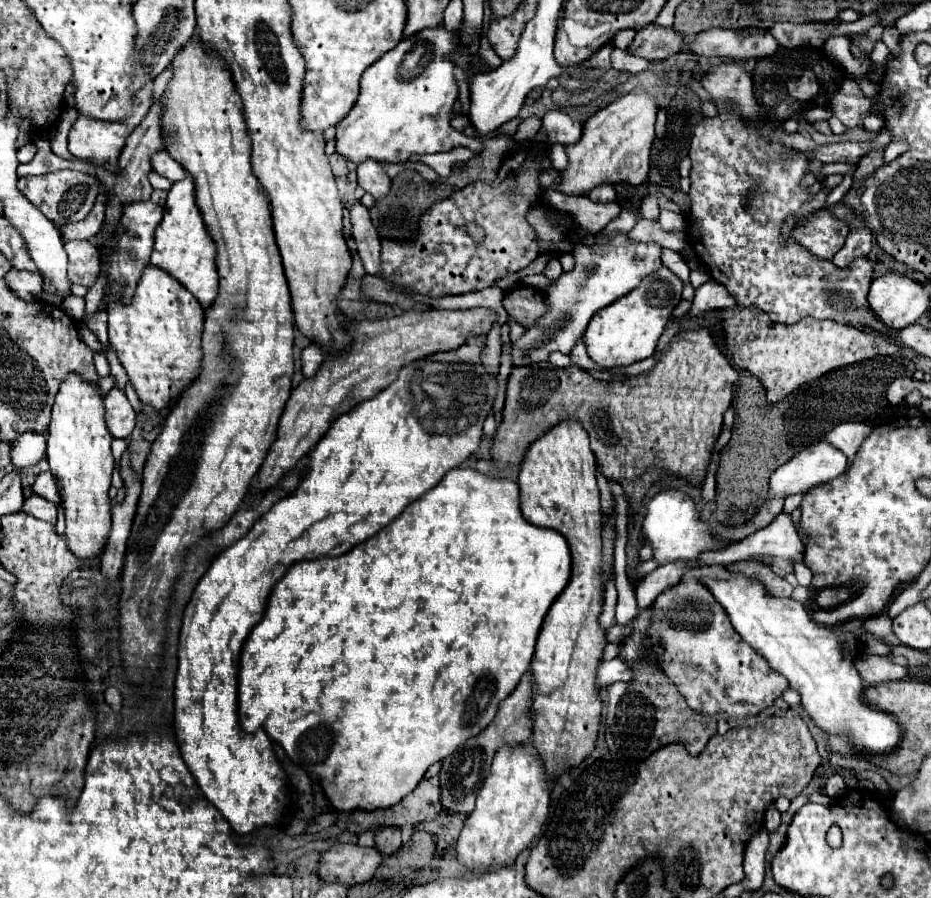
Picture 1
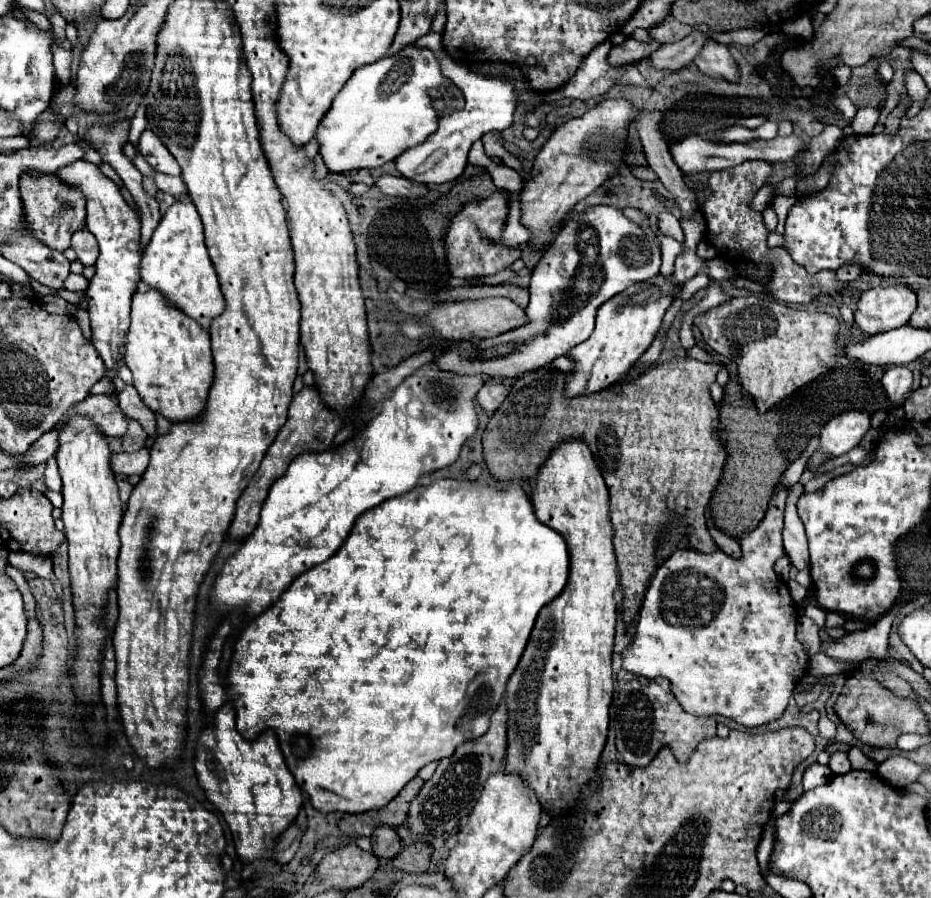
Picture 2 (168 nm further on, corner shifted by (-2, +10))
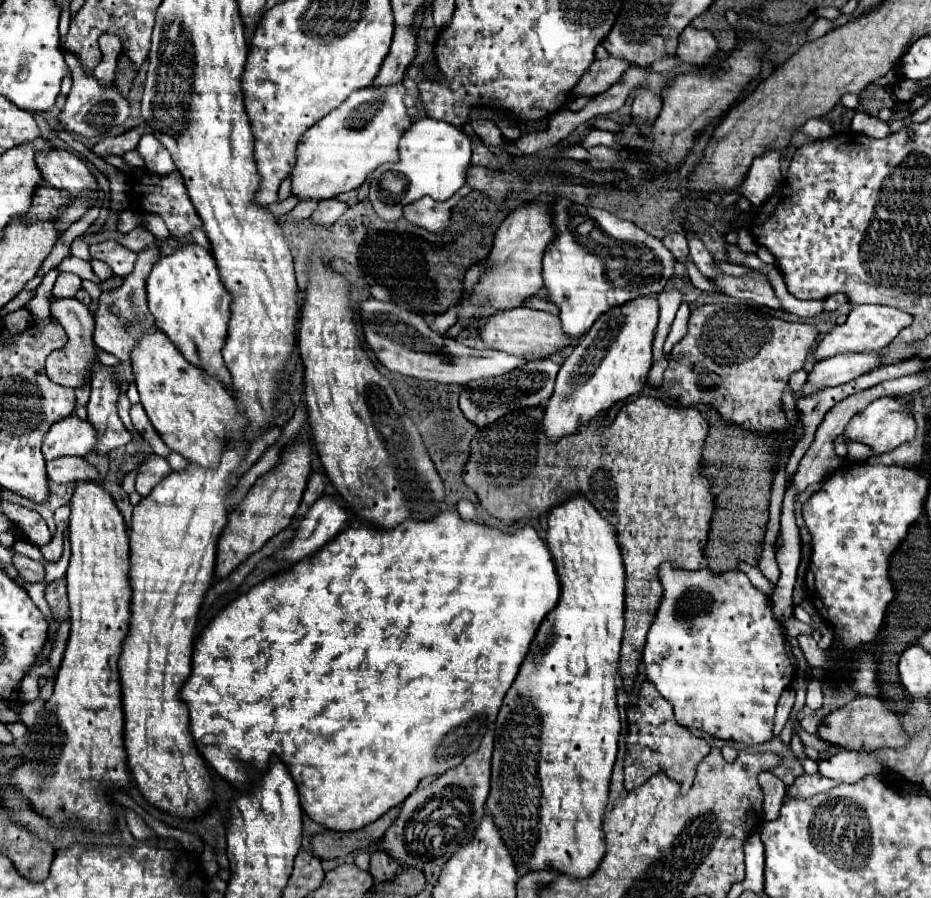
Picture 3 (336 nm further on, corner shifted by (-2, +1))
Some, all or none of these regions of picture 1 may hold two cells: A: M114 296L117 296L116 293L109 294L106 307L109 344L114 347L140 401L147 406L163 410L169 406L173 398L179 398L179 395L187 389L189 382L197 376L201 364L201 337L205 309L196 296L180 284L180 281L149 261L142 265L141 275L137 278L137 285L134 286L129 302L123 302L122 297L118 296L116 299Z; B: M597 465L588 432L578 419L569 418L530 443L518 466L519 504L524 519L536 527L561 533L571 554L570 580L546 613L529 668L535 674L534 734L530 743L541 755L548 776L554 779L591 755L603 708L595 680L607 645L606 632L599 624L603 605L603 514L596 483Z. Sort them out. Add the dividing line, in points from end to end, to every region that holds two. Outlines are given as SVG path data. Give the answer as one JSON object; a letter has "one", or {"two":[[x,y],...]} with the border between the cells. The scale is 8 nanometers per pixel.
{"A":"one","B":"one"}

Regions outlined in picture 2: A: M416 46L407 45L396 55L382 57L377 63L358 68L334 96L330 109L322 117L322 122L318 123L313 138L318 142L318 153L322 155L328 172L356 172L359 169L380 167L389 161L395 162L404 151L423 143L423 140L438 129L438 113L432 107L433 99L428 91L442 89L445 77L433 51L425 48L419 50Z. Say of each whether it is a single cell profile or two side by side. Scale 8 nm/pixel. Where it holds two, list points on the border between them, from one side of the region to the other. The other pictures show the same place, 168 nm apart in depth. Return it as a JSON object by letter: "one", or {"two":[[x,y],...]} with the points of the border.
{"A":"one"}

